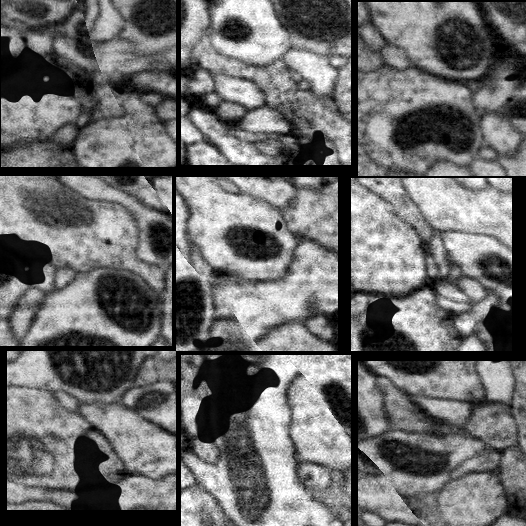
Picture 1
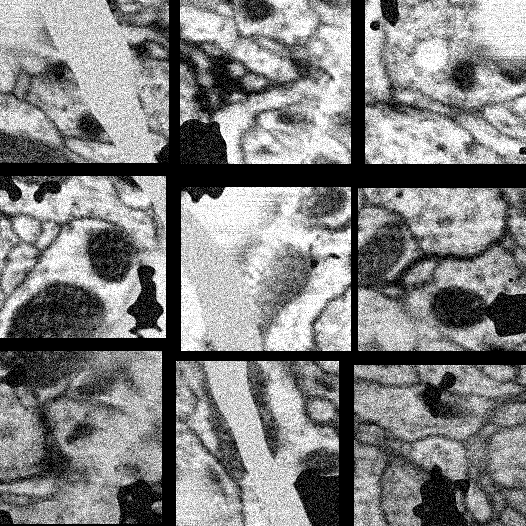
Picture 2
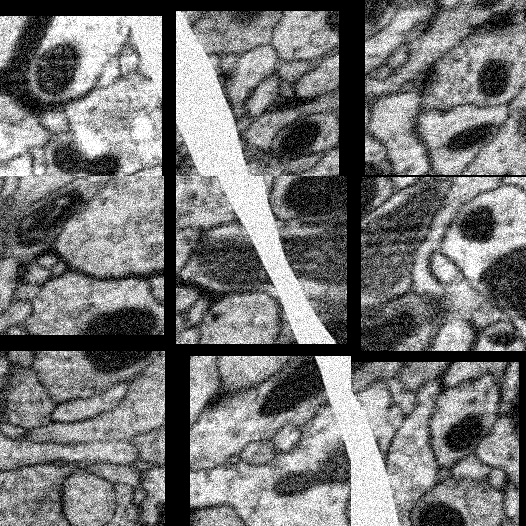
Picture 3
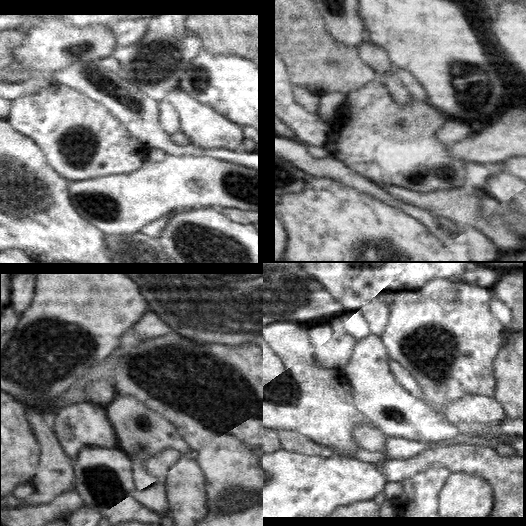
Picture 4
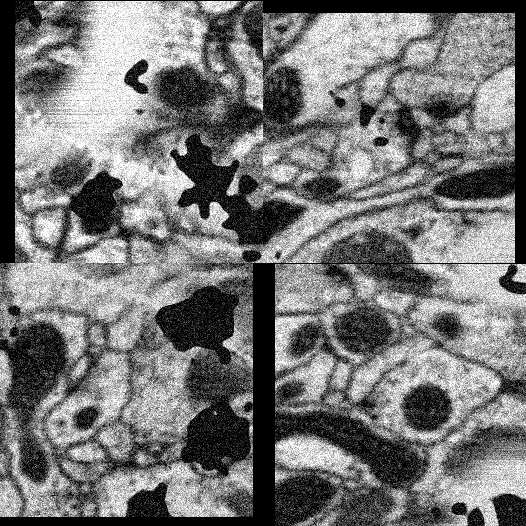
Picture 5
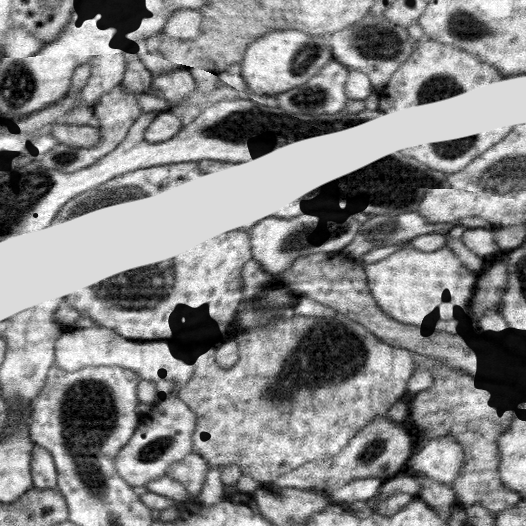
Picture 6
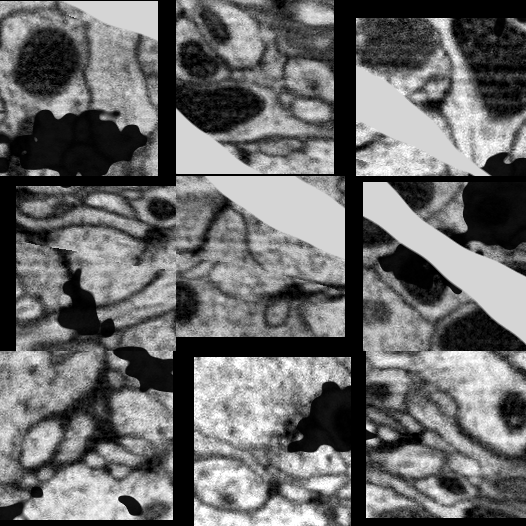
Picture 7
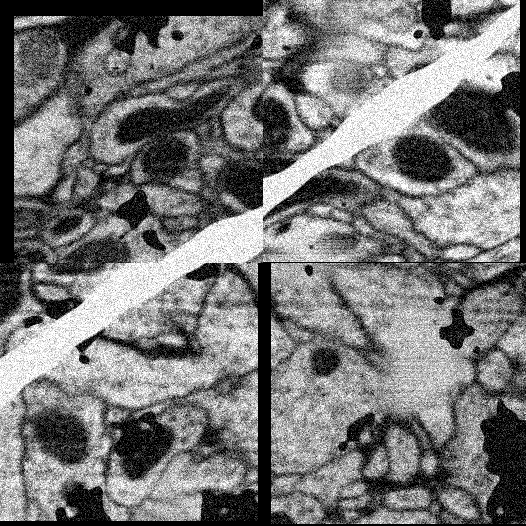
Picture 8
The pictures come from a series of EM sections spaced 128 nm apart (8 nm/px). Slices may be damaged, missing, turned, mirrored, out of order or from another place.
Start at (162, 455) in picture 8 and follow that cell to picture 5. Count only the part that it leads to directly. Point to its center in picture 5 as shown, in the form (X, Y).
(97, 399)

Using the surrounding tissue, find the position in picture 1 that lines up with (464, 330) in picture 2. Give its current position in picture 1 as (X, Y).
(419, 381)

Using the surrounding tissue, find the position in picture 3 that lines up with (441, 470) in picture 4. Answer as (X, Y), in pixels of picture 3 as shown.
(107, 478)

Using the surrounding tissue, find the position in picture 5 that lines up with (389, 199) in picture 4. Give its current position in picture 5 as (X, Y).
(365, 204)

